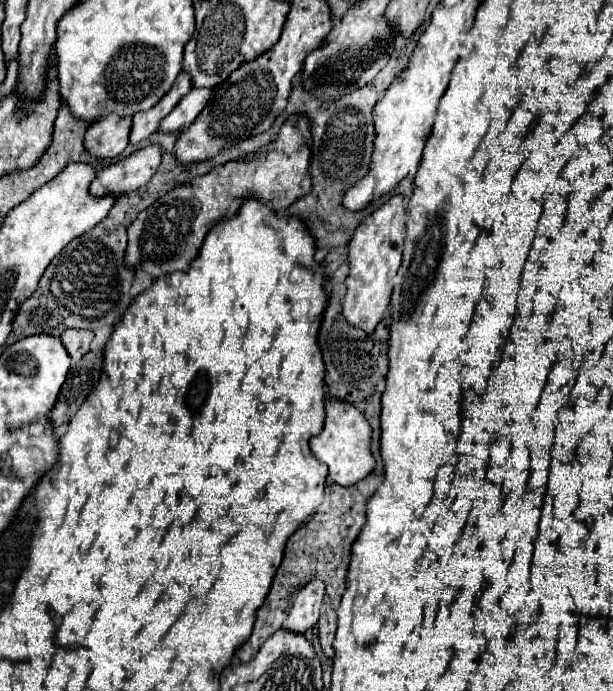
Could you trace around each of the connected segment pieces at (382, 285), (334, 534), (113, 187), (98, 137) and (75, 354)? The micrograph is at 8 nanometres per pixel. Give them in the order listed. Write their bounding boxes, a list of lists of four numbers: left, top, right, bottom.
[[343,195,407,331],[237,473,383,663],[91,145,161,197],[85,115,131,157],[61,329,93,361]]

